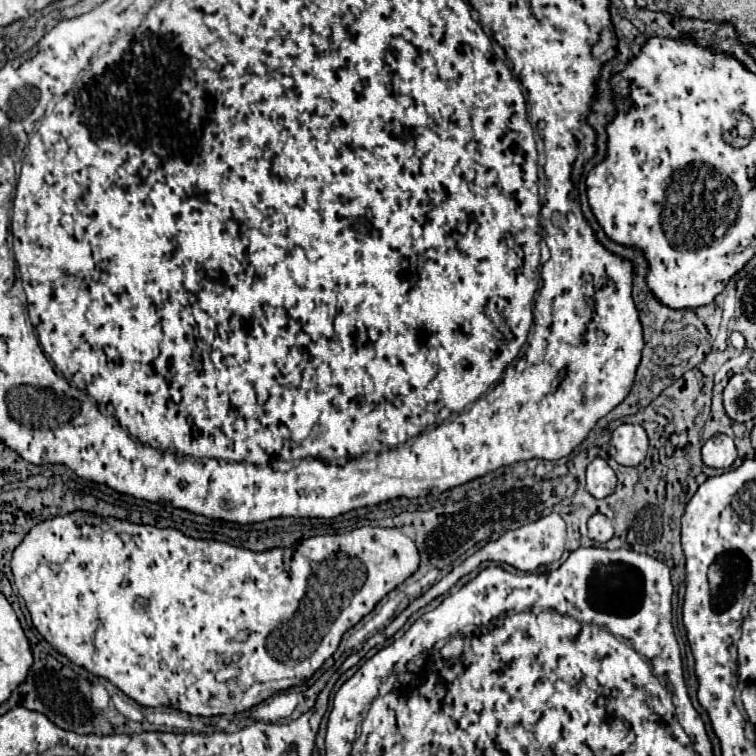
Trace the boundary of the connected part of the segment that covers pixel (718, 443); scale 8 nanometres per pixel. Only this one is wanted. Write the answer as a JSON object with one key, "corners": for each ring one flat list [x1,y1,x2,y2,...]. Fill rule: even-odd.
{"corners":[[714,435,702,445,702,461,708,467,728,469,736,459,734,441,728,435]]}

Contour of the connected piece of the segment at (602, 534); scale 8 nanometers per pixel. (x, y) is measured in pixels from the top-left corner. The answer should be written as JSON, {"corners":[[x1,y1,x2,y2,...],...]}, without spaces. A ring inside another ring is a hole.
{"corners":[[592,515,588,519,588,537,596,543,606,543,608,539,612,539,614,535,614,527,612,521,606,515]]}

